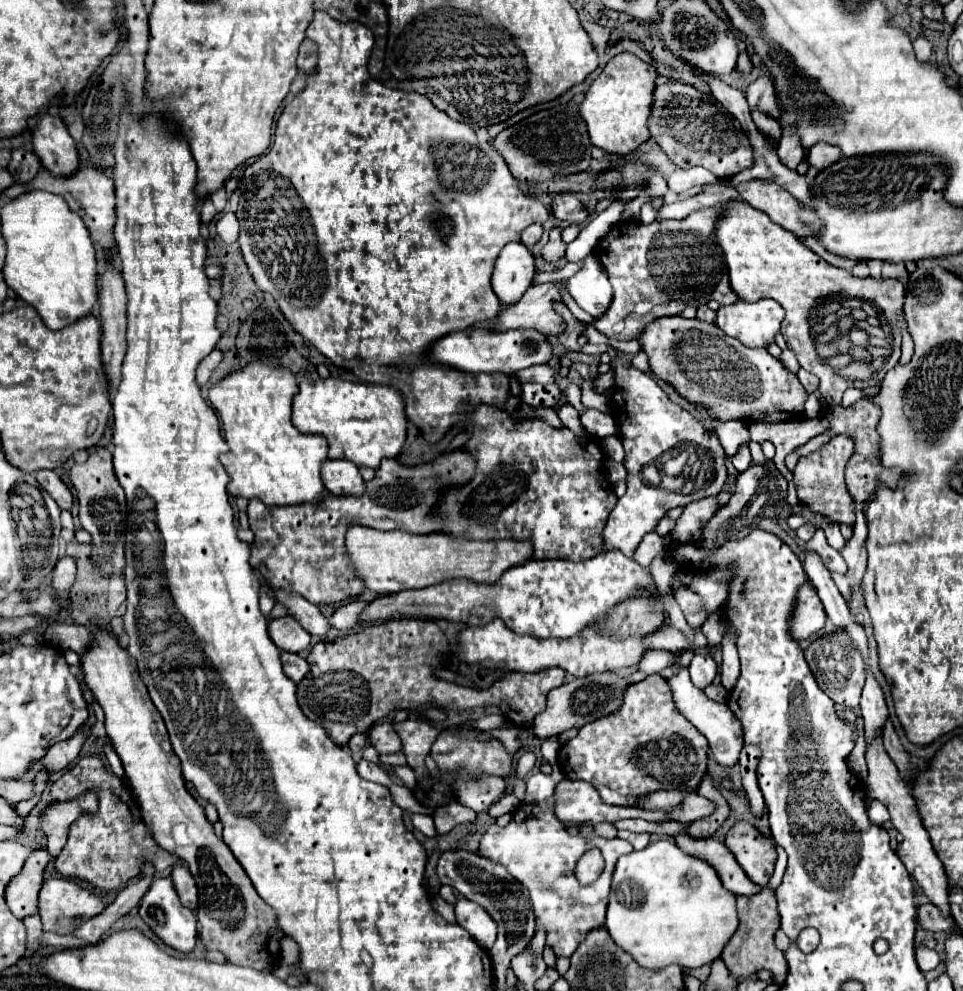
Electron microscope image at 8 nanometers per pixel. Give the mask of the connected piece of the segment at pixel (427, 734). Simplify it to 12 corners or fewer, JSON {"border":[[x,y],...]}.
{"border":[[421,719],[393,723],[417,779],[441,729]]}

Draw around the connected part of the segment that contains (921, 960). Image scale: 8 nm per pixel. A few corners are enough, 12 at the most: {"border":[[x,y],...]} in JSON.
{"border":[[915,949],[917,965],[923,973],[937,969],[941,963],[933,949]]}

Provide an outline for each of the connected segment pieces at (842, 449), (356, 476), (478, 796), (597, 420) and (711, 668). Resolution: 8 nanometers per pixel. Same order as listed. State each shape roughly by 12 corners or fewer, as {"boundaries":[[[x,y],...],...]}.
{"boundaries":[[[837,435],[793,469],[799,501],[853,525],[843,469],[853,439]],[[329,459],[321,469],[325,489],[359,497],[365,481],[351,461]],[[501,777],[457,781],[457,801],[476,813],[505,795]],[[587,407],[581,423],[589,435],[617,435],[613,417]],[[697,653],[689,665],[691,681],[707,687],[717,675],[717,663]]]}

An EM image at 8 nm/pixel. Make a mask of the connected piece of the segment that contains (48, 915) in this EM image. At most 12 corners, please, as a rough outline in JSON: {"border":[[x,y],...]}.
{"border":[[69,879],[39,893],[43,929],[67,935],[105,903]]}

